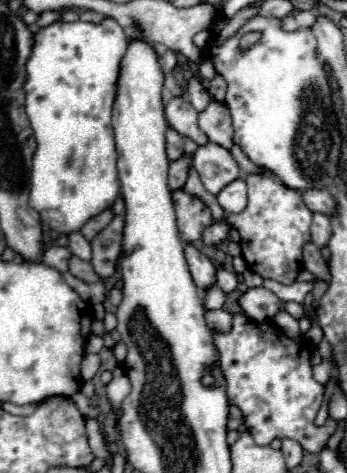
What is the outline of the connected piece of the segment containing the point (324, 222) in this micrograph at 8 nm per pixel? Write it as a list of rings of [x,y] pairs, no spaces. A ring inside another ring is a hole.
[[[313,214],[313,224],[311,224],[311,242],[317,248],[327,246],[331,238],[331,220],[325,214]]]

